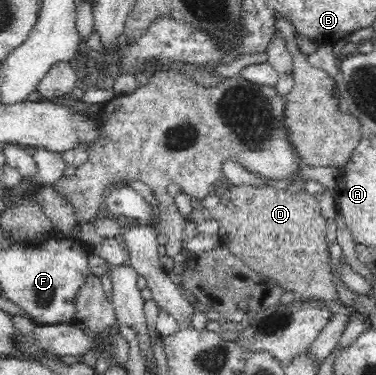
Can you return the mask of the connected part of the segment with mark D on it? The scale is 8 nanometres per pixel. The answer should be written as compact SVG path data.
M230 185L221 195L218 205L209 211L213 219L220 223L217 238L221 246L226 247L254 272L274 279L282 292L292 292L294 299L327 304L330 309L330 318L340 307L344 306L338 297L329 265L330 255L326 248L328 219L321 213L321 206L315 195L305 192L288 193L285 189L275 190L268 186Z

